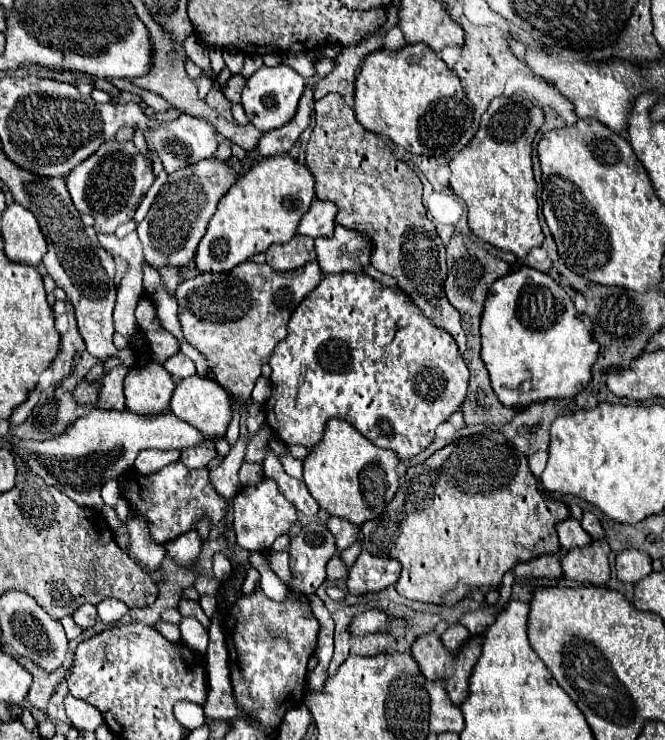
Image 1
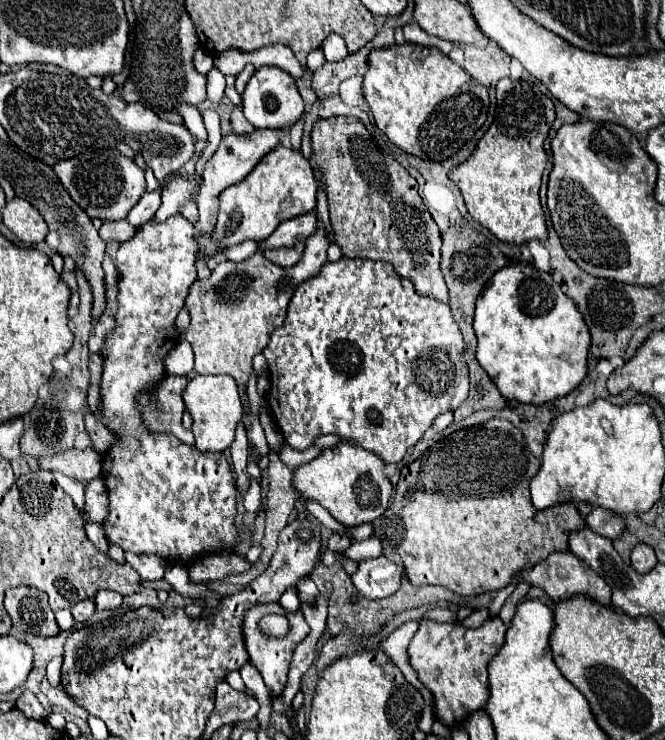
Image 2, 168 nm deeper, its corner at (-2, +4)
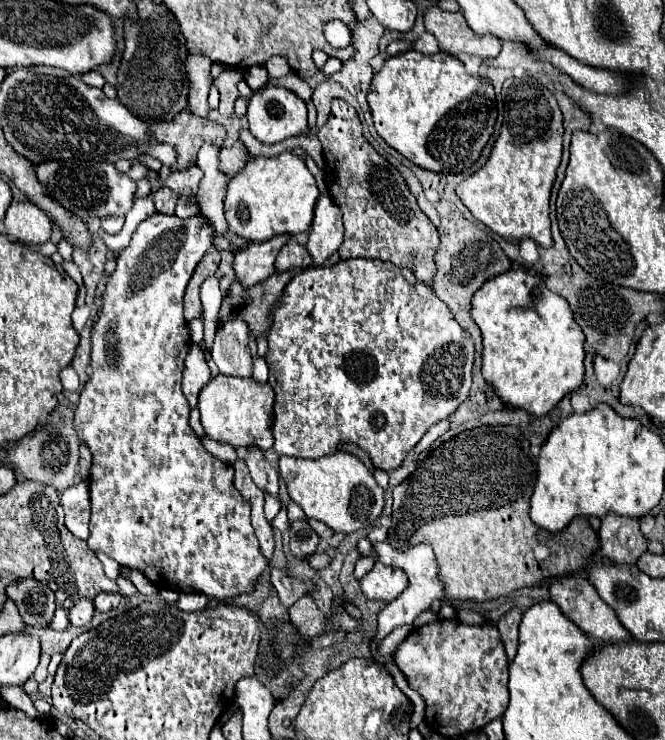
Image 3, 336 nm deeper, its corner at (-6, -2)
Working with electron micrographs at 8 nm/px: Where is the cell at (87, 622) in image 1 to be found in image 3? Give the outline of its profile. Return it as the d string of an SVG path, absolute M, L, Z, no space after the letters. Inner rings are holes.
M82 598L82 600L78 600L70 610L68 610L68 614L70 614L70 624L72 626L84 626L84 624L88 624L90 620L92 620L92 616L94 616L94 604L90 602L90 600L86 600L86 598Z

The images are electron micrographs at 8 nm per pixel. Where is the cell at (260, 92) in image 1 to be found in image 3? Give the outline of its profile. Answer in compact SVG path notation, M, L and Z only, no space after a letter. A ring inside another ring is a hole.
M264 86L262 90L254 92L248 100L248 112L246 112L248 124L250 124L250 132L266 142L266 144L274 144L280 140L286 140L290 136L298 136L302 132L306 132L308 122L306 122L306 104L288 88L282 86Z

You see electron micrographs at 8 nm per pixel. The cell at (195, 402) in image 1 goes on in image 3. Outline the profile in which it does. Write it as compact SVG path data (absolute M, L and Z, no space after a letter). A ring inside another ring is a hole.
M218 374L212 378L198 396L198 410L202 416L202 426L208 438L230 444L234 448L258 444L264 452L272 450L272 406L274 390L270 384L258 384L256 380L244 380L236 376Z

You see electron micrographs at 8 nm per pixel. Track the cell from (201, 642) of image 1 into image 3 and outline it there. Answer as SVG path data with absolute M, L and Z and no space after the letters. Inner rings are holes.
M198 592L180 594L180 598L178 598L178 608L186 610L186 612L198 612L198 610L204 610L206 604L208 604L208 596L206 596L206 594L198 594Z

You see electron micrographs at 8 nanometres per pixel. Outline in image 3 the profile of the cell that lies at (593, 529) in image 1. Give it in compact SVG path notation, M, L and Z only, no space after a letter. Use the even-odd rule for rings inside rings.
M614 514L602 518L598 540L600 552L616 564L636 564L640 554L646 552L648 544L636 518L622 518Z

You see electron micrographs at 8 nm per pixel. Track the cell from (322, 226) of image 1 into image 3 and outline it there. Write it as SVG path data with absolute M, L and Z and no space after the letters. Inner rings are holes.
M280 234L268 242L248 244L246 250L238 252L234 256L234 270L238 280L244 286L254 286L260 280L266 280L274 272L274 260L278 252L290 238L290 234Z

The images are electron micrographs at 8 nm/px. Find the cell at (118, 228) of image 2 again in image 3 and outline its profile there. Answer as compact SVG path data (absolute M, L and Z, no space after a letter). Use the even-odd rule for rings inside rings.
M112 216L112 218L104 218L102 220L102 228L108 232L108 234L118 234L120 230L122 230L122 226L124 226L124 218L116 218L116 216Z

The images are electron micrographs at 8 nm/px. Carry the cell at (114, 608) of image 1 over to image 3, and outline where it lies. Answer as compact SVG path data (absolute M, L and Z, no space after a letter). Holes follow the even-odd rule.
M102 592L94 598L94 606L98 612L110 612L112 608L116 608L120 604L122 596L120 594L110 594L110 592Z

